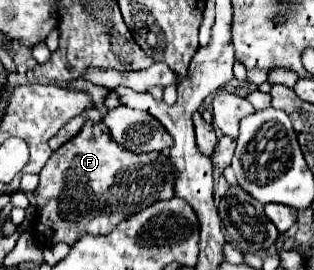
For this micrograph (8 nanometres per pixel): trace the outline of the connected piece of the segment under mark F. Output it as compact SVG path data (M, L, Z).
M87 121L73 141L67 141L61 149L53 151L39 177L39 187L33 193L37 207L37 221L33 225L35 239L39 243L41 223L47 245L67 243L71 247L77 243L79 233L111 233L115 225L149 205L171 199L177 173L173 173L173 165L169 165L167 155L159 151L147 155L129 153L127 149L121 149L113 137L109 137L103 121Z

